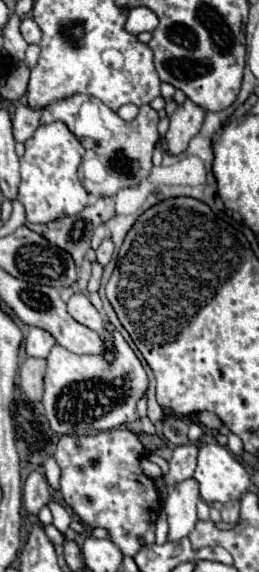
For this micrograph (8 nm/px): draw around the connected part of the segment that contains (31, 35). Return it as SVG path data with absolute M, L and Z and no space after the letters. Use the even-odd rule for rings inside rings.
M25 17L25 19L21 21L21 35L23 35L23 39L25 39L27 43L39 43L41 31L39 31L37 23L35 23L31 17Z

